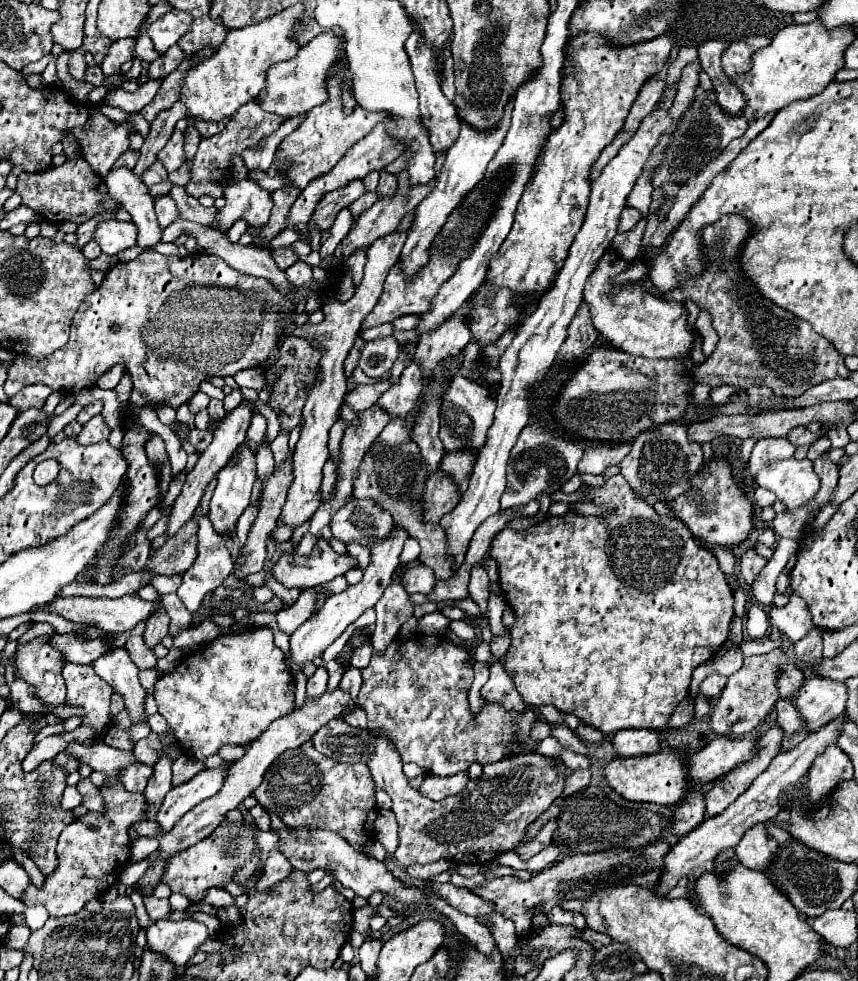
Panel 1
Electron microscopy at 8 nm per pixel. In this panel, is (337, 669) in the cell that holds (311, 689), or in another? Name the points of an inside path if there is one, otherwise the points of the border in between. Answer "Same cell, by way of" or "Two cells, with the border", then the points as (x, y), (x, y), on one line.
Two cells, with the border (317, 668), (324, 667), (325, 669), (327, 669), (329, 675), (327, 690)

